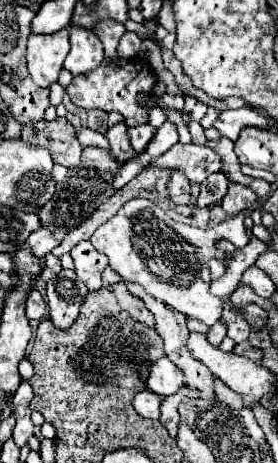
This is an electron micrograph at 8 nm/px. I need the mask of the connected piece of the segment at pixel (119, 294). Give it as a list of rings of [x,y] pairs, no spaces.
[[[117,283],[117,285],[113,285],[111,291],[115,293],[119,305],[121,305],[121,307],[123,307],[135,321],[145,323],[147,327],[153,327],[153,325],[155,325],[155,319],[153,319],[151,311],[147,311],[147,307],[143,305],[143,301],[139,301],[139,299],[133,297],[131,293],[127,293],[125,283]]]

